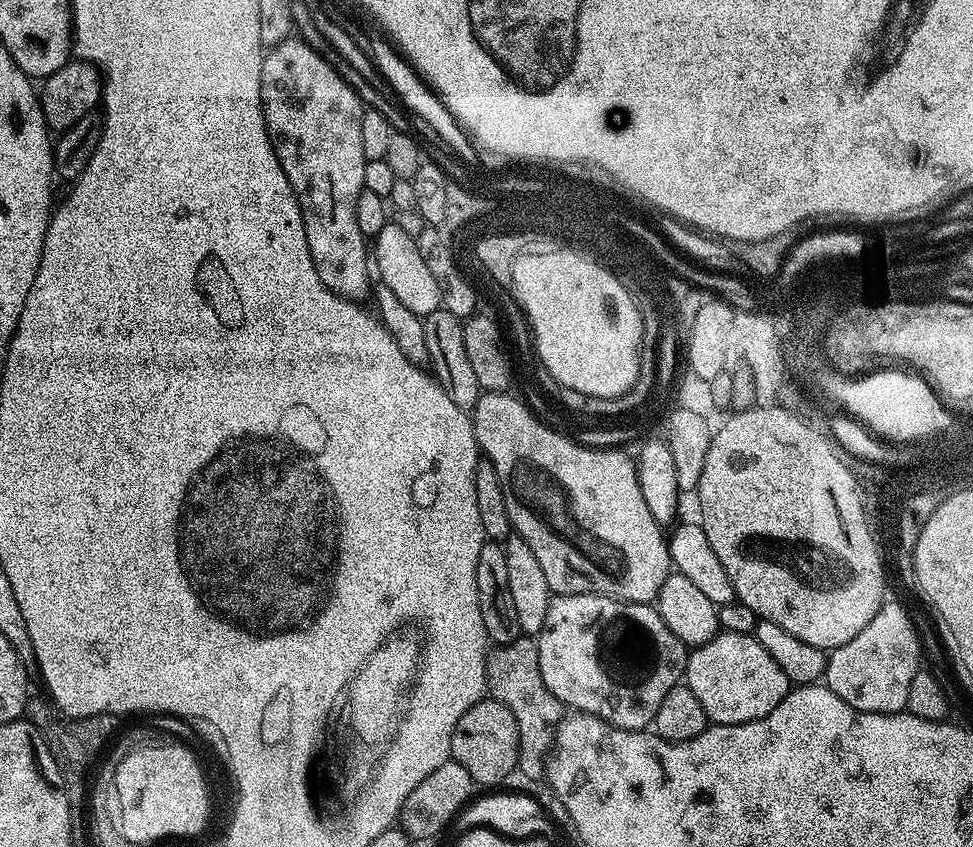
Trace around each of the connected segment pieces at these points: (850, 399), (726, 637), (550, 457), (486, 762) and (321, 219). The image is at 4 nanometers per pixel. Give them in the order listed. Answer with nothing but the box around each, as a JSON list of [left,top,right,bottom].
[[822,369,950,438],[683,631,790,724],[470,390,672,604],[451,698,520,785],[260,38,370,301]]

